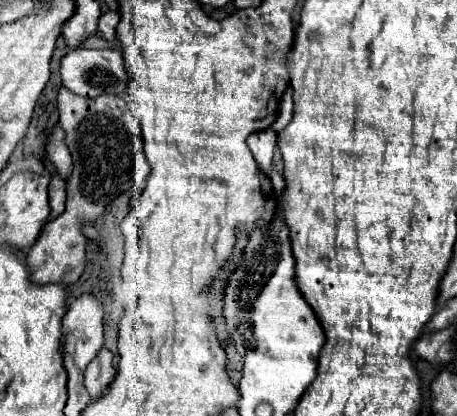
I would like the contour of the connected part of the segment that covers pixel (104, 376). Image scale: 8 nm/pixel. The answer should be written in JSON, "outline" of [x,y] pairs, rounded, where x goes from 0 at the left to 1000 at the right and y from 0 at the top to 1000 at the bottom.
{"outline":[[[225,832],[221,846],[212,846],[212,856],[186,885],[186,933],[195,938],[204,962],[230,942],[230,933],[247,913],[247,899],[252,899],[247,851]]]}

